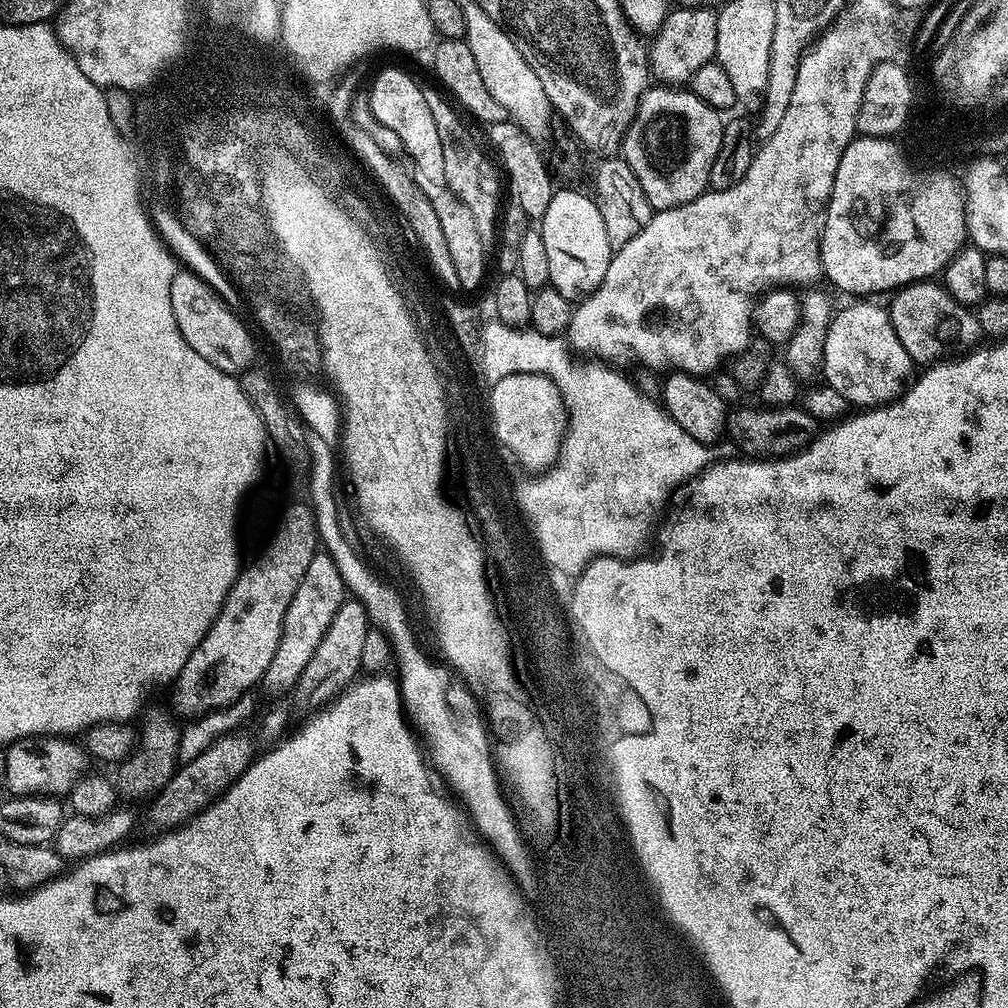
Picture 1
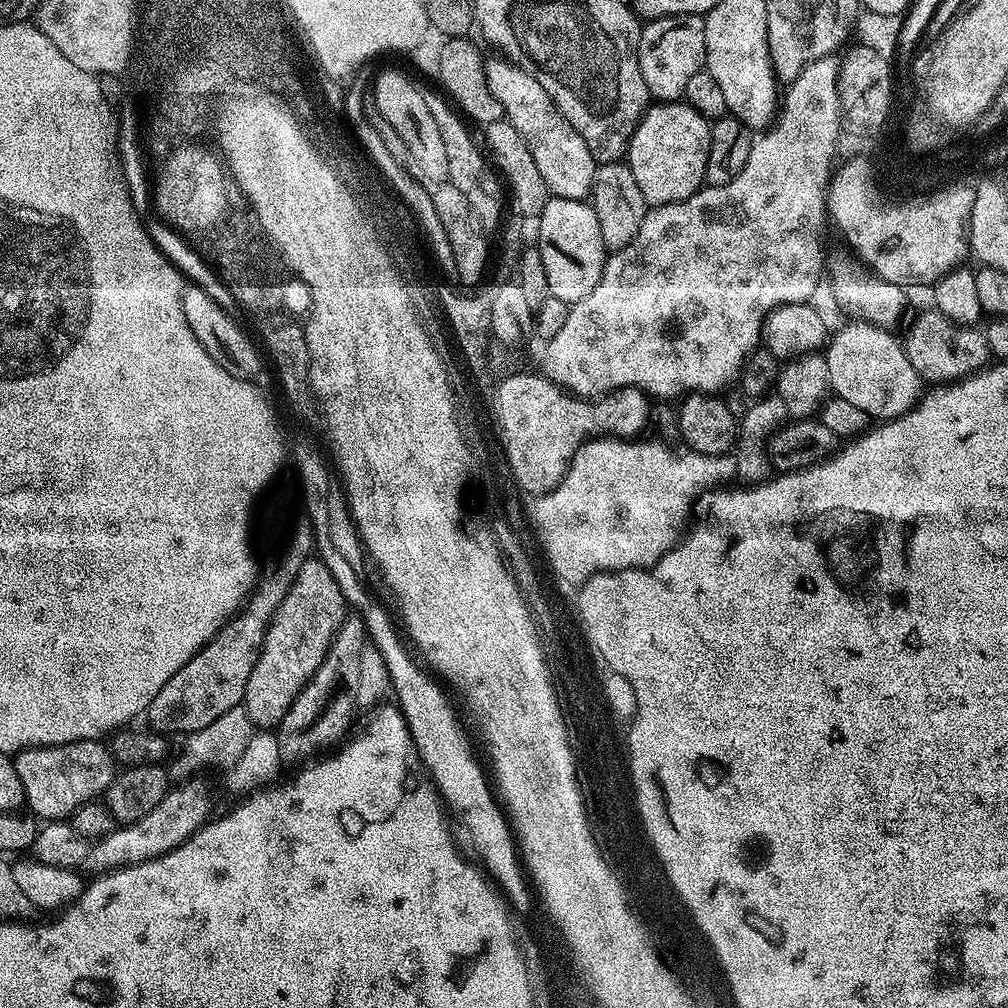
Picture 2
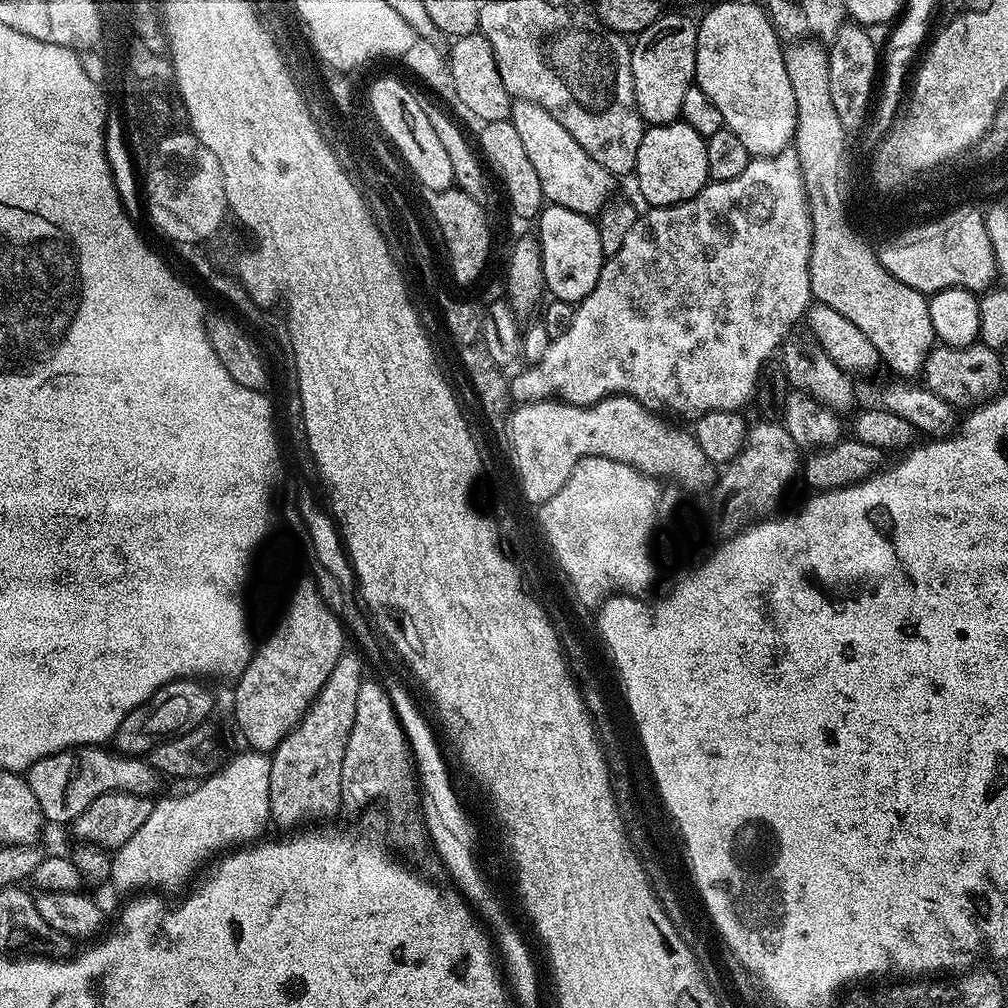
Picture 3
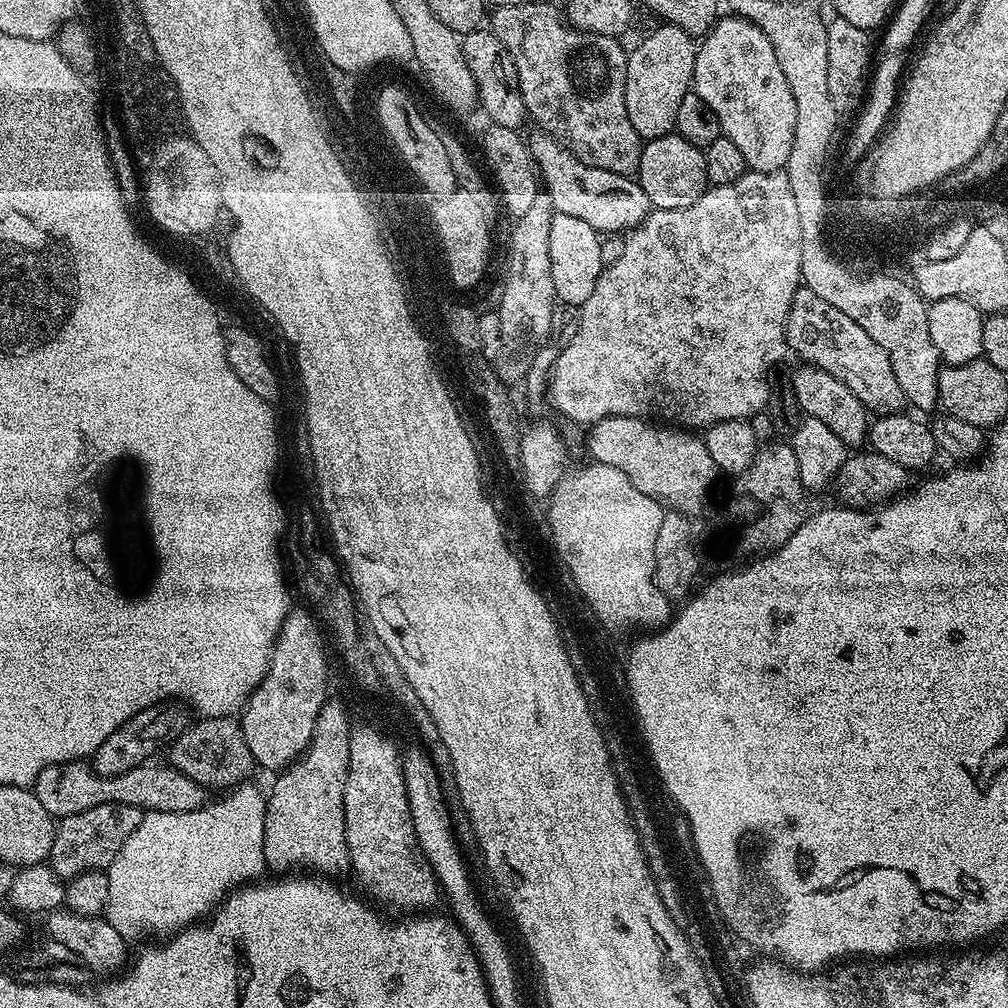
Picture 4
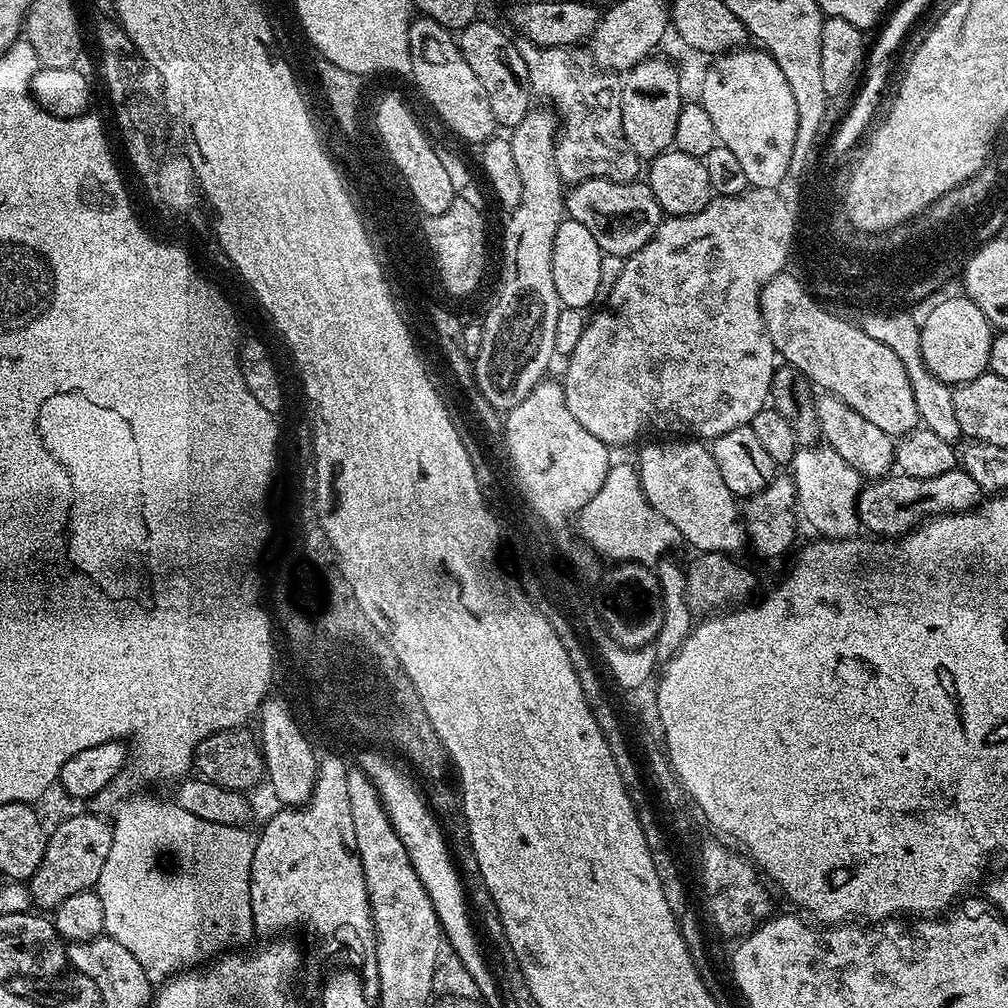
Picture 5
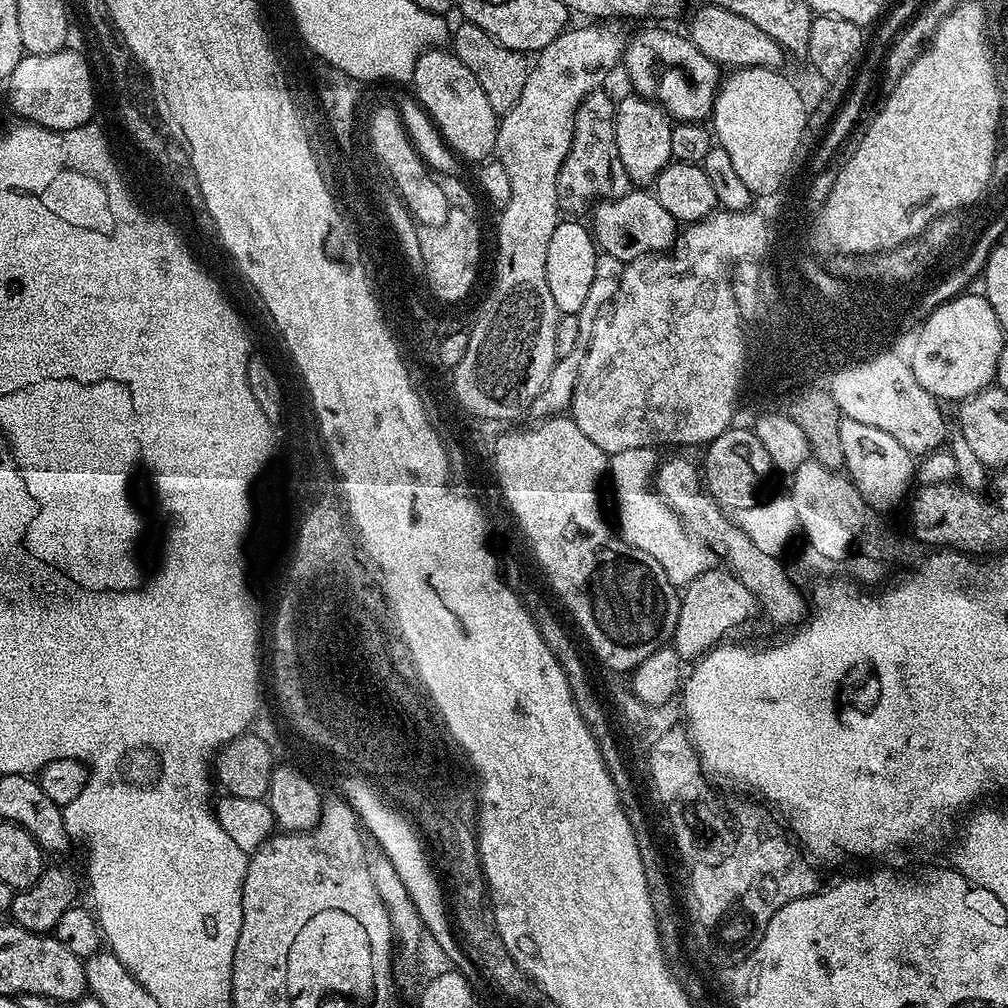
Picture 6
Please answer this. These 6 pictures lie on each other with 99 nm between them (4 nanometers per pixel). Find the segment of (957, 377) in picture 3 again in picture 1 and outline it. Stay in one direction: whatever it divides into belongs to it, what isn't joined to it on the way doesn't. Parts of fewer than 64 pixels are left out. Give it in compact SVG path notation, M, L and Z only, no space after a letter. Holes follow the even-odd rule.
M939 283L909 284L907 288L899 289L892 298L888 317L892 319L898 342L906 346L906 354L910 354L913 365L931 366L953 354L967 353L981 343L982 333L975 311L959 304Z

